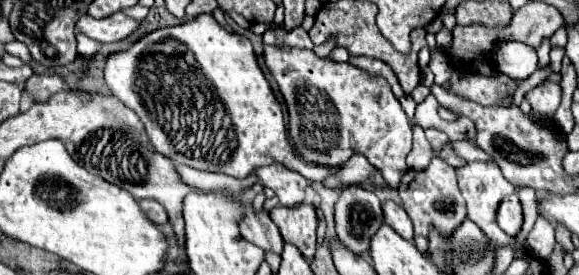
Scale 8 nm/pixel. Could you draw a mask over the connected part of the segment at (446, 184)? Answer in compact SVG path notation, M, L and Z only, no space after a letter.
M425 129L427 141L431 143L435 155L431 159L431 163L427 165L427 169L423 171L415 171L409 169L399 185L399 195L401 195L401 203L403 209L407 211L407 215L413 221L415 227L415 245L417 249L421 249L421 253L427 251L427 233L429 233L429 225L435 225L441 233L451 233L457 225L461 225L461 221L465 219L467 211L465 211L465 201L461 197L461 191L457 187L457 177L455 177L455 169L441 159L441 155L437 155L441 151L441 147L449 141L445 133L437 131L437 129Z

